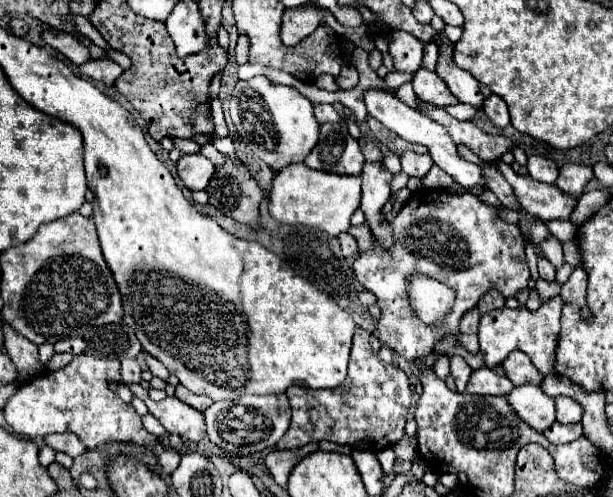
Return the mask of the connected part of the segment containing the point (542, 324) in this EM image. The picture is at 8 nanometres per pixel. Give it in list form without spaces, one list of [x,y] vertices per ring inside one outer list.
[[[554,297],[546,303],[542,303],[536,311],[528,311],[526,307],[518,309],[496,309],[488,311],[480,319],[480,351],[484,355],[486,367],[500,365],[514,349],[524,351],[532,363],[542,371],[544,375],[554,375],[554,347],[558,345],[558,333],[560,333],[560,311],[564,303],[560,297]]]

